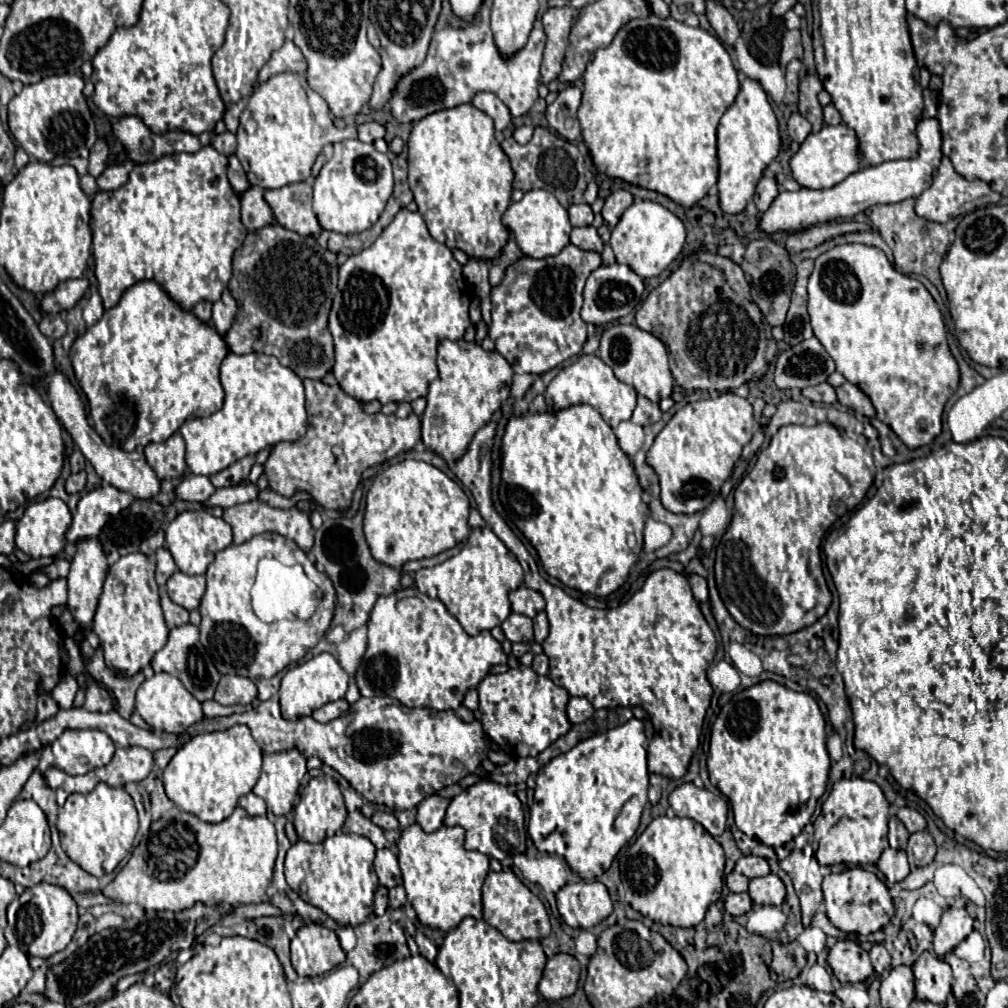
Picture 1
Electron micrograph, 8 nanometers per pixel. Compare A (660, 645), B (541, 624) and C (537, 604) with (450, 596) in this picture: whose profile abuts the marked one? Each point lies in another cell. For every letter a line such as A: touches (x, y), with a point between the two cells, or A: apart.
A: touches (509, 550)
B: apart
C: touches (509, 595)

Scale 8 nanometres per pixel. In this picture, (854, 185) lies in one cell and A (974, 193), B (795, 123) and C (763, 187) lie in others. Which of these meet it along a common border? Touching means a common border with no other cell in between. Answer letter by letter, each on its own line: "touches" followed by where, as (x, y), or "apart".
A: touches (933, 178)
B: apart
C: touches (770, 204)

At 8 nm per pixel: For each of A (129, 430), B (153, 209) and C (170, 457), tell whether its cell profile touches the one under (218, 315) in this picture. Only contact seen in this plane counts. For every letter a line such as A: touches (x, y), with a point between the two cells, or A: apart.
A: touches (216, 331)
B: touches (220, 296)
C: apart

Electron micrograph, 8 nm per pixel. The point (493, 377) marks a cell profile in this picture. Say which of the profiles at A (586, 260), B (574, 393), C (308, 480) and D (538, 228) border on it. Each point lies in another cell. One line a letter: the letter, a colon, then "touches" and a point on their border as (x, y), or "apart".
A: touches (506, 360)
B: apart
C: touches (420, 429)
D: apart

